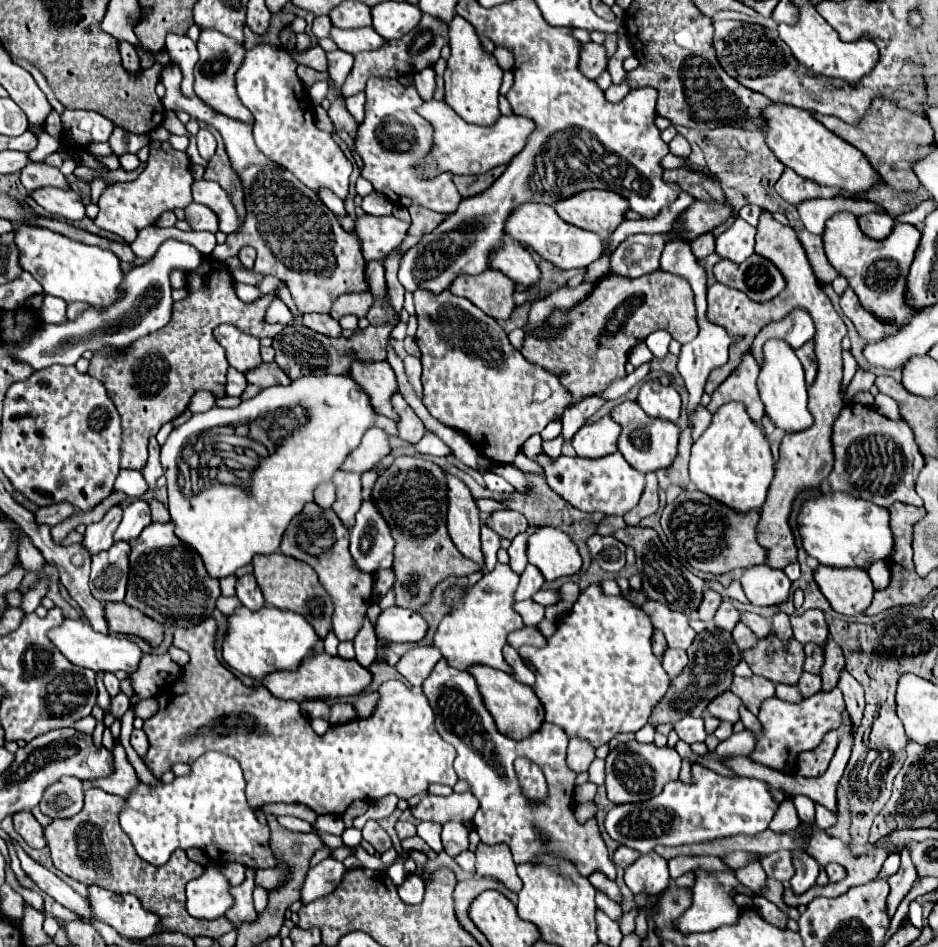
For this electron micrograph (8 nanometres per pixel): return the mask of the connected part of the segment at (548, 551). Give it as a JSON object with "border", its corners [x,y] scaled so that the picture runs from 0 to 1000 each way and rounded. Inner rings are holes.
{"border":[[[575,556],[562,571],[562,588],[583,614],[617,605],[619,588],[613,573],[592,556]]]}

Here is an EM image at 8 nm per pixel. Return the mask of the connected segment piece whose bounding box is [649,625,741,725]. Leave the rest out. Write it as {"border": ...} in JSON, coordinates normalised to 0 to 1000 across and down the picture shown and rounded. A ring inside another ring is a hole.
{"border":[[[756,660],[749,668],[745,668],[739,677],[739,681],[732,685],[735,700],[728,706],[726,713],[715,717],[713,730],[707,734],[707,738],[696,747],[696,753],[692,757],[694,766],[700,763],[722,763],[730,755],[747,757],[752,747],[758,738],[762,738],[767,732],[775,730],[781,719],[781,704],[790,698],[790,687],[781,681],[779,668],[764,664],[762,660]]]}

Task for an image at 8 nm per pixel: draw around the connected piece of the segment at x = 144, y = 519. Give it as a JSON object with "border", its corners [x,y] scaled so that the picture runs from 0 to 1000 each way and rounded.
{"border":[[[144,527],[131,537],[131,548],[123,561],[123,571],[140,571],[161,552],[161,537],[157,529]]]}

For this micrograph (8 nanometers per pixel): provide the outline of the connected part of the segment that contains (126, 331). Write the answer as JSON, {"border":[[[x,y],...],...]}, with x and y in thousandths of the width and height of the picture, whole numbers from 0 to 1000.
{"border":[[[178,252],[172,257],[167,267],[157,278],[146,280],[142,286],[135,288],[135,314],[127,318],[127,322],[118,322],[118,326],[97,324],[82,339],[71,339],[67,343],[46,341],[37,350],[37,356],[33,356],[33,360],[18,364],[16,369],[12,369],[12,373],[16,373],[16,377],[20,377],[22,381],[29,381],[37,392],[42,392],[57,383],[80,385],[82,379],[88,375],[88,371],[101,371],[106,369],[106,364],[123,364],[125,369],[133,369],[144,358],[178,343],[178,339],[182,337],[182,322],[184,322],[182,299],[180,299],[182,288],[187,284],[201,288],[210,284],[219,271],[221,269],[216,269],[201,257]]]}

